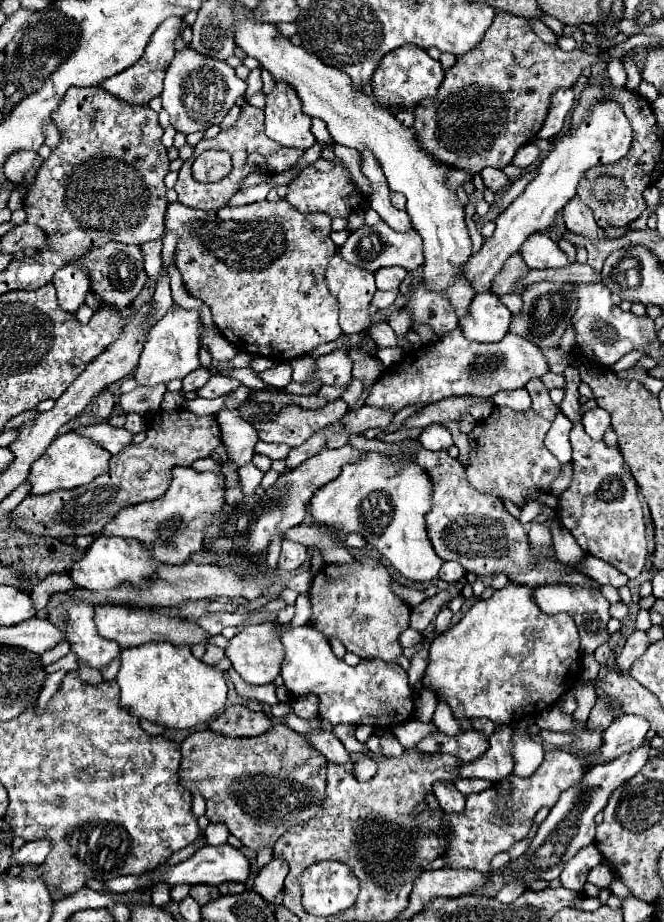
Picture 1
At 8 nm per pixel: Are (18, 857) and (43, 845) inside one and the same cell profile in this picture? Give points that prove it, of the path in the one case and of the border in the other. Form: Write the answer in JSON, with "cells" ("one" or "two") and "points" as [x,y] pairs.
{"cells":"one","points":[[31,852]]}

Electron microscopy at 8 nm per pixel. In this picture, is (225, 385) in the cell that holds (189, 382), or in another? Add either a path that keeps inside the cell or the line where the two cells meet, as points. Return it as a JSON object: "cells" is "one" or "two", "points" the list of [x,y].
{"cells":"two","points":[[196,391],[199,390],[199,388],[203,388],[203,386],[205,386],[205,384],[207,384],[207,382],[214,375]]}

